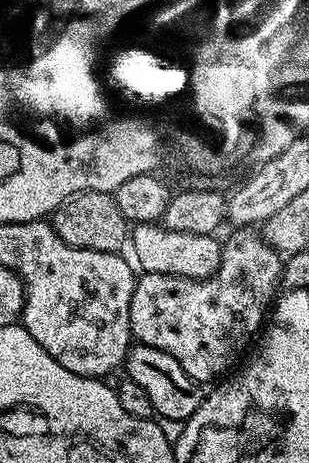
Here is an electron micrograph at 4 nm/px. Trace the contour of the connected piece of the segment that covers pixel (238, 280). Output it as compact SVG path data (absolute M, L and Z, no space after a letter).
M236 228L231 232L233 234L228 239L225 237L220 247L222 260L218 264L216 273L208 278L183 278L180 274L141 273L136 279L133 300L130 302L132 338L141 346L158 348L174 356L174 360L182 364L184 371L201 384L211 383L227 375L233 369L232 361L235 360L236 354L242 353L248 345L249 347L253 345L277 297L276 285L278 287L281 285L284 272L284 258L267 242L259 229Z

